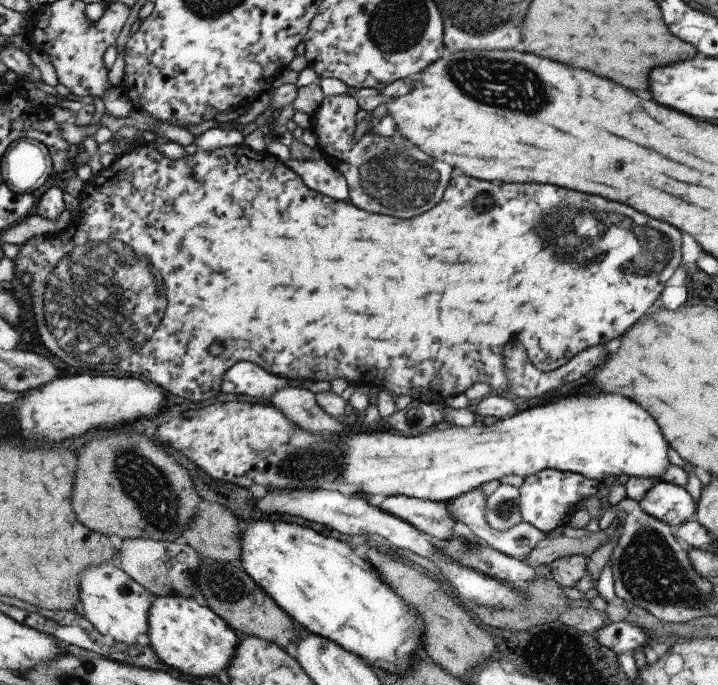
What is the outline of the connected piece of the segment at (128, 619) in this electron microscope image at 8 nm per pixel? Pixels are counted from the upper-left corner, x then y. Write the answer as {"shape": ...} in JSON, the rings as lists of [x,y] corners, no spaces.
{"shape":[[[116,561],[85,570],[79,578],[80,612],[100,634],[112,636],[116,642],[134,645],[138,642],[138,636],[147,634],[153,598],[153,594],[132,580]]]}

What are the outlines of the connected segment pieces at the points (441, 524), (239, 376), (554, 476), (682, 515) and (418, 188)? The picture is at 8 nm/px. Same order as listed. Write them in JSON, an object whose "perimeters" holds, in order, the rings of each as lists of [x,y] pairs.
{"perimeters":[[[[392,495],[387,496],[378,508],[404,522],[409,522],[423,534],[427,534],[427,536],[437,538],[438,540],[445,541],[456,535],[453,532],[453,526],[456,521],[449,511],[449,506],[445,502],[417,499],[416,497],[407,497],[406,495]]],[[[250,361],[237,362],[222,377],[221,391],[250,396],[256,400],[270,400],[277,391],[288,387],[288,381],[280,375],[267,373],[259,364]]],[[[544,469],[524,478],[519,488],[519,509],[523,520],[543,532],[549,534],[558,526],[564,526],[570,521],[574,507],[588,496],[599,495],[602,483],[586,478],[578,473]]],[[[663,480],[653,486],[639,503],[650,516],[674,528],[692,518],[697,511],[697,502],[684,487]]],[[[345,93],[325,96],[320,108],[309,116],[310,127],[319,138],[315,148],[346,179],[348,201],[368,212],[380,212],[398,218],[412,218],[434,208],[442,200],[444,190],[455,173],[452,166],[424,154],[418,146],[404,140],[398,133],[383,137],[367,132],[356,142],[352,128],[358,110],[356,99]]]]}

